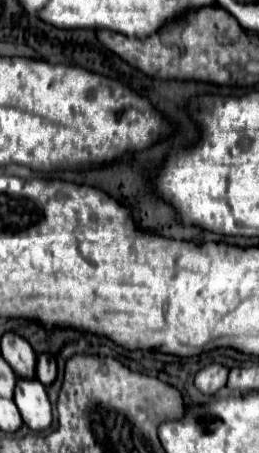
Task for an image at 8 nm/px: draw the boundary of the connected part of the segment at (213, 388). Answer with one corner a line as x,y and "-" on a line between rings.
207,365
195,375
195,387
205,395
215,395
227,383
227,369
221,365

